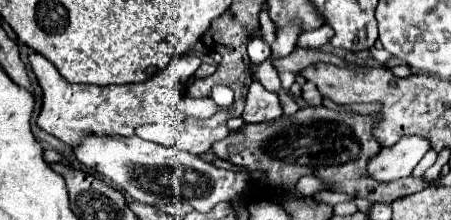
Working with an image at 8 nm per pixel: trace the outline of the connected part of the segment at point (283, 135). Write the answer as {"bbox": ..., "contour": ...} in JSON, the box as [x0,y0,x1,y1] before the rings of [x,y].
{"bbox":[212,105,428,203],"contour":[[[306,105],[294,115],[282,115],[276,121],[242,125],[240,131],[214,143],[212,153],[220,159],[246,167],[250,173],[266,171],[268,183],[282,189],[296,187],[298,179],[304,175],[320,175],[320,179],[328,179],[328,183],[340,183],[340,191],[376,203],[392,203],[400,197],[426,189],[428,183],[418,177],[400,179],[396,183],[376,183],[374,179],[364,179],[364,163],[368,163],[368,159],[380,149],[372,135],[372,125],[372,115],[358,115],[344,109],[334,111],[324,105]]]}

